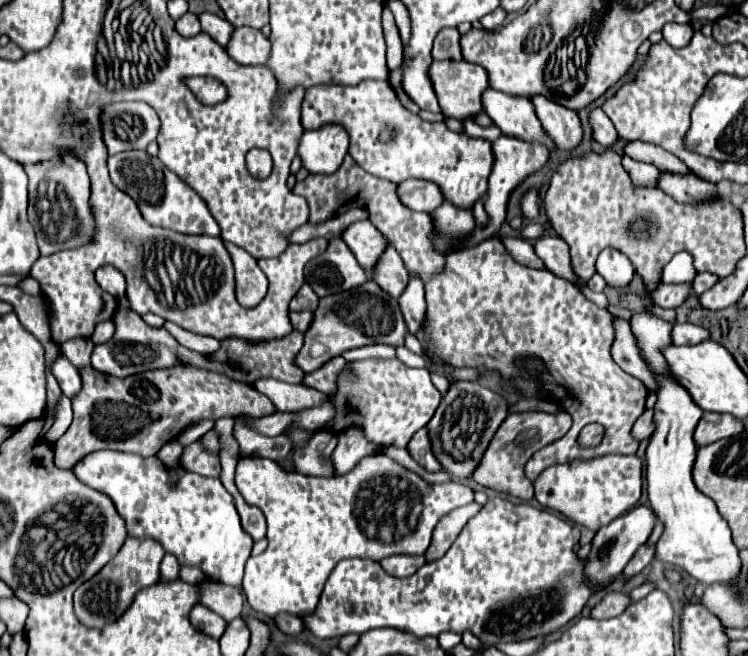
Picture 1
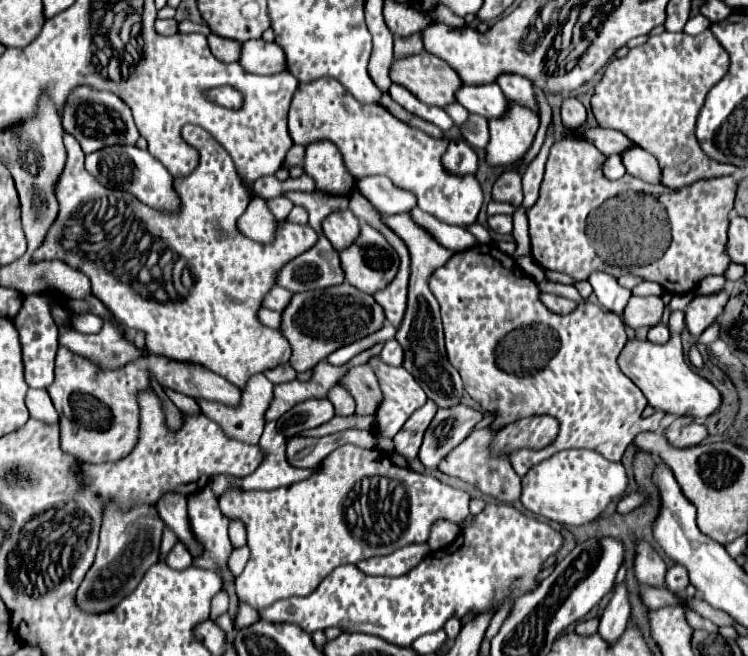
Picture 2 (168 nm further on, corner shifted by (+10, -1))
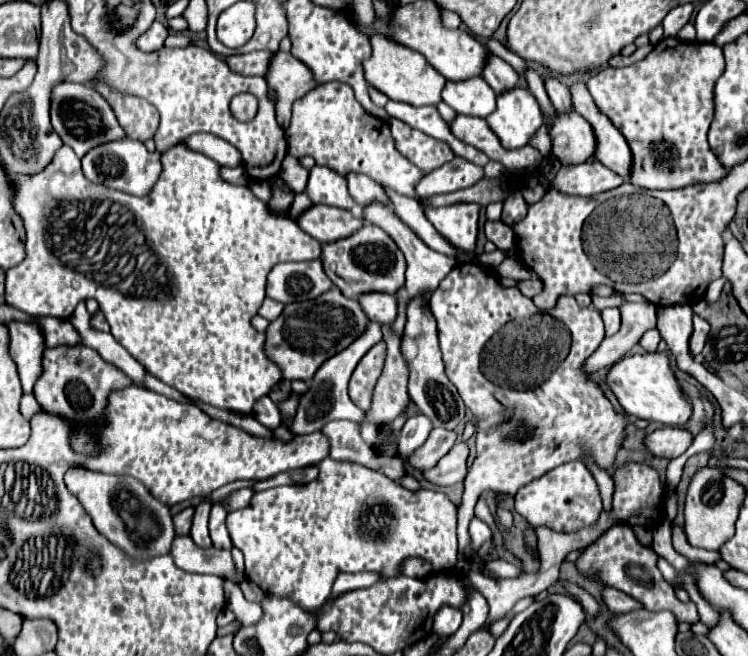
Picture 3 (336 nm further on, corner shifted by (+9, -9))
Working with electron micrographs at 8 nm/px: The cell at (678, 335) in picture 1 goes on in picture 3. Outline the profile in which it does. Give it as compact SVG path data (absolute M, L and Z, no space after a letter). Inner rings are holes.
M648 329L648 331L642 335L642 339L640 339L640 345L642 345L646 351L650 351L650 353L656 351L658 343L660 343L660 333L658 333L658 329Z

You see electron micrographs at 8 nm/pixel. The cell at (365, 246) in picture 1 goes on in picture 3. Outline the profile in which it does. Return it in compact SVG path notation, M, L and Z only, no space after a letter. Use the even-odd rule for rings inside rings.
M312 205L310 209L302 211L302 215L298 215L296 223L320 243L332 243L358 231L364 221L356 219L350 211L342 211L338 207Z

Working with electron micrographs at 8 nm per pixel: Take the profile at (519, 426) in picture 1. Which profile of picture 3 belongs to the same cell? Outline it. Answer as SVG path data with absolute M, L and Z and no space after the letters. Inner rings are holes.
M456 443L450 449L450 453L446 453L438 461L436 467L424 471L422 475L426 481L440 485L440 487L460 483L466 477L466 459L468 459L468 447L464 443Z

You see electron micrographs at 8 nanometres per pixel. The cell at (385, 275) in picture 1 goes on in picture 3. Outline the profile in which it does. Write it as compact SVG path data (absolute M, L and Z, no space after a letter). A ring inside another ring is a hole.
M364 223L362 229L358 229L350 237L322 245L320 261L330 281L350 299L356 299L358 295L368 291L382 291L394 295L404 285L406 259L402 251L394 243L394 239L386 235L386 231L374 227L372 223Z

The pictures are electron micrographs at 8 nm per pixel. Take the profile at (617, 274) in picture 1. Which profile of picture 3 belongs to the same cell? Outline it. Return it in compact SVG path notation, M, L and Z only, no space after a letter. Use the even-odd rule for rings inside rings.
M604 309L602 311L602 321L604 321L606 337L618 333L618 329L620 329L620 311L618 309Z

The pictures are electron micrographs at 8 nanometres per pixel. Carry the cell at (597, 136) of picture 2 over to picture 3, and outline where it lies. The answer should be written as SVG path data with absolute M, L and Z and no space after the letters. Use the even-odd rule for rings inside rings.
M562 111L550 117L552 153L562 165L584 163L594 157L596 139L592 127L576 111Z

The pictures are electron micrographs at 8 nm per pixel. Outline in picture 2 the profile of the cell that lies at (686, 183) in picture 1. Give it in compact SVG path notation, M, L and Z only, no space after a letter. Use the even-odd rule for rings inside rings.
M631 147L629 151L625 151L623 165L627 167L627 173L637 179L643 179L653 185L661 183L661 167L657 159L653 159L653 155L649 155L641 147Z

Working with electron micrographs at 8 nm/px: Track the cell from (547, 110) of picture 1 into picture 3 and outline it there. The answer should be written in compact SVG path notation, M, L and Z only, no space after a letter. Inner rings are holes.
M488 53L484 69L482 69L482 79L496 91L508 91L518 83L518 73L512 69L512 65L508 65L504 59Z

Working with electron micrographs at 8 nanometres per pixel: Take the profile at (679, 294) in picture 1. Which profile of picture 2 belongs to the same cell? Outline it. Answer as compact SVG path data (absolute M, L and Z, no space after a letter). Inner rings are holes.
M649 295L649 297L631 297L627 307L625 307L625 313L623 313L623 319L629 327L637 329L637 327L653 327L661 321L663 317L663 311L665 311L665 305L661 301L661 297L657 295Z

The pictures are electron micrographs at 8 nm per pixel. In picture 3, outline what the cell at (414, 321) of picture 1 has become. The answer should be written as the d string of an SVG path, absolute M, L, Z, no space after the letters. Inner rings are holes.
M366 293L358 297L360 307L366 311L368 319L378 321L378 323L392 323L396 319L396 297L388 293Z

